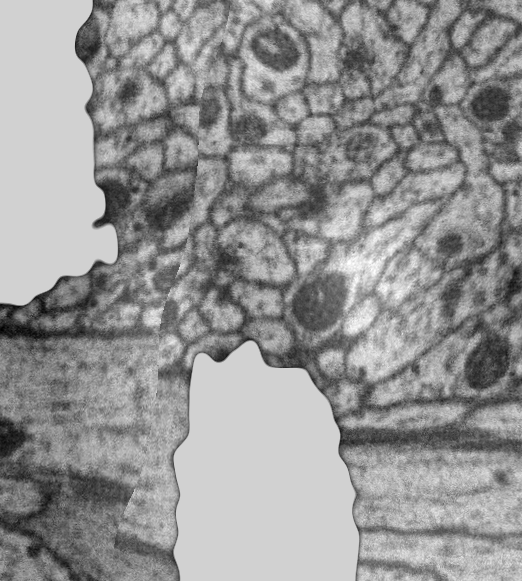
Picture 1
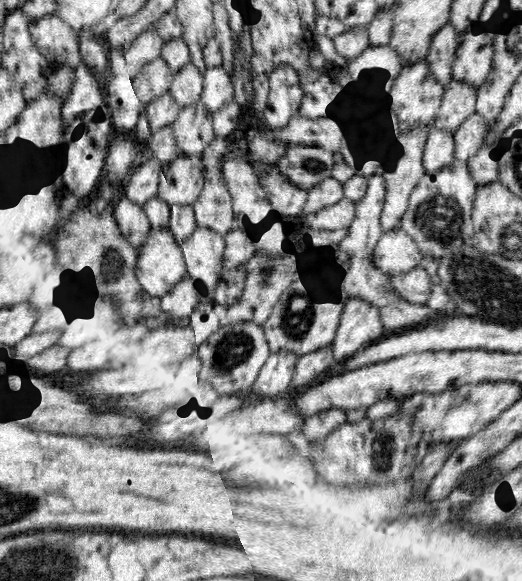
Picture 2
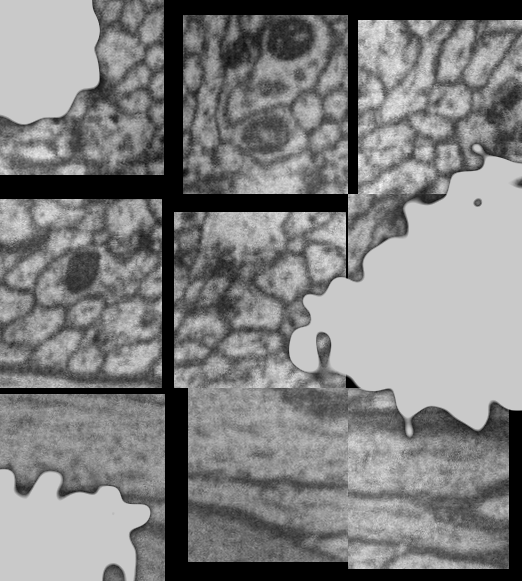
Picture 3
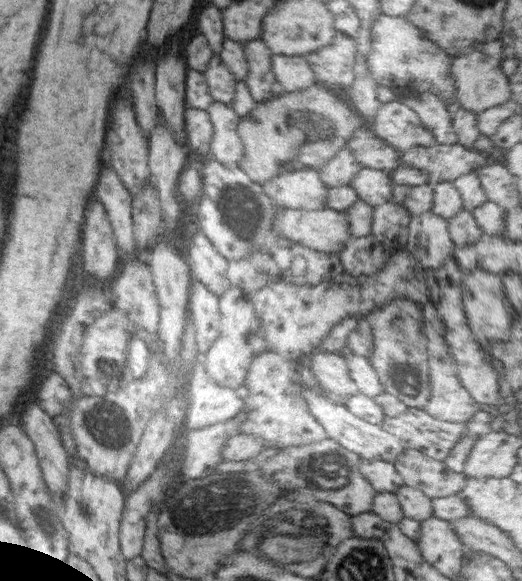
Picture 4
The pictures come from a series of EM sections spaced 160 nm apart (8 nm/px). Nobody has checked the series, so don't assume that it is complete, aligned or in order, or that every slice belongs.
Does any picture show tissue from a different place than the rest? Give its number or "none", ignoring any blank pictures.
none

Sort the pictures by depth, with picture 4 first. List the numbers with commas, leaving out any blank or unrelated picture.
4, 2, 3, 1

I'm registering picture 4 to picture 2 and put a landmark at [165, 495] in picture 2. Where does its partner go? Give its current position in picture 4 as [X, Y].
[52, 190]

